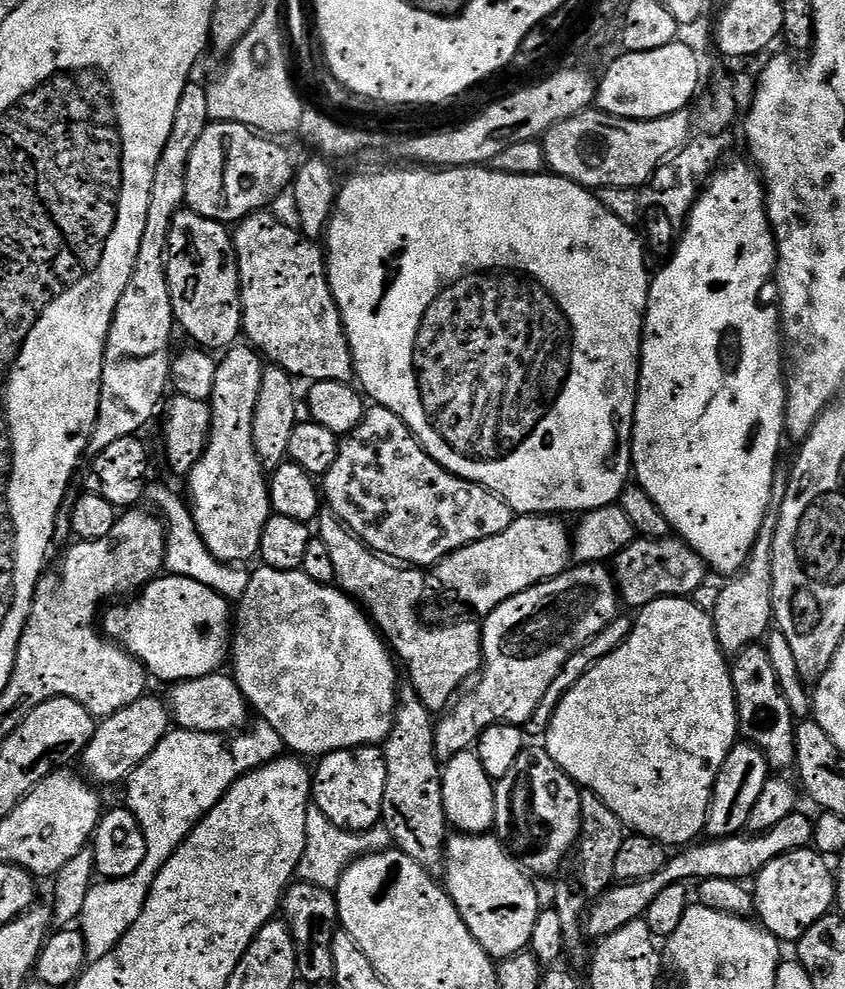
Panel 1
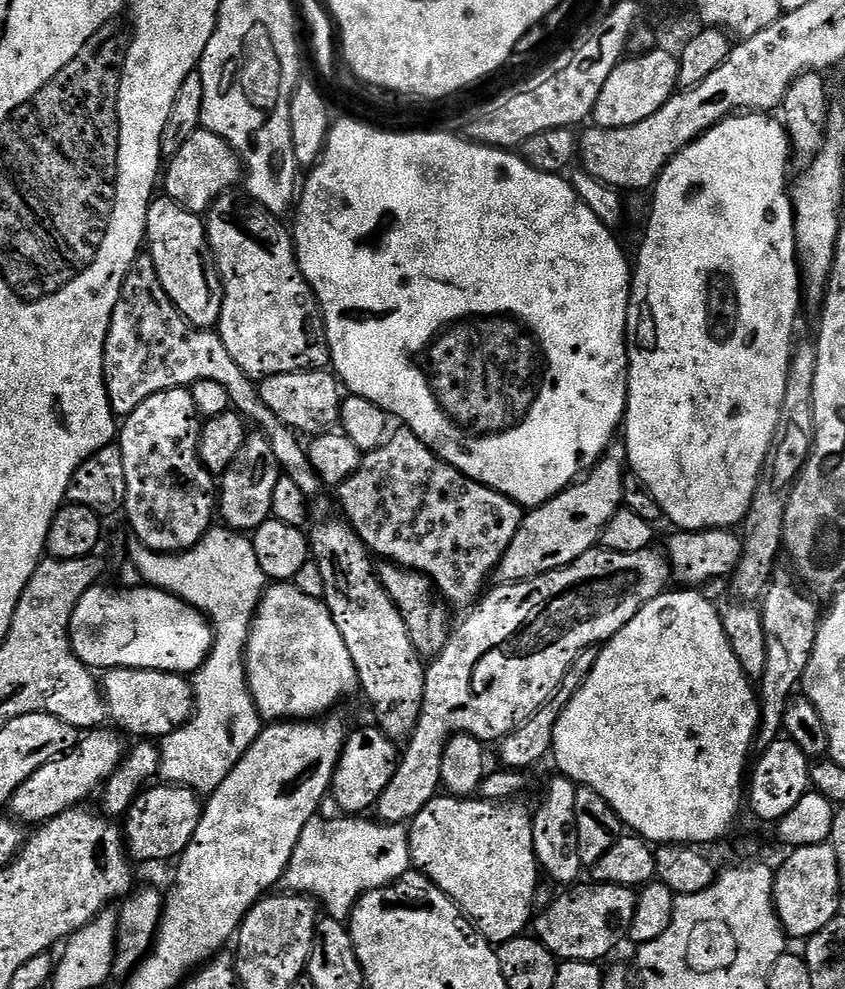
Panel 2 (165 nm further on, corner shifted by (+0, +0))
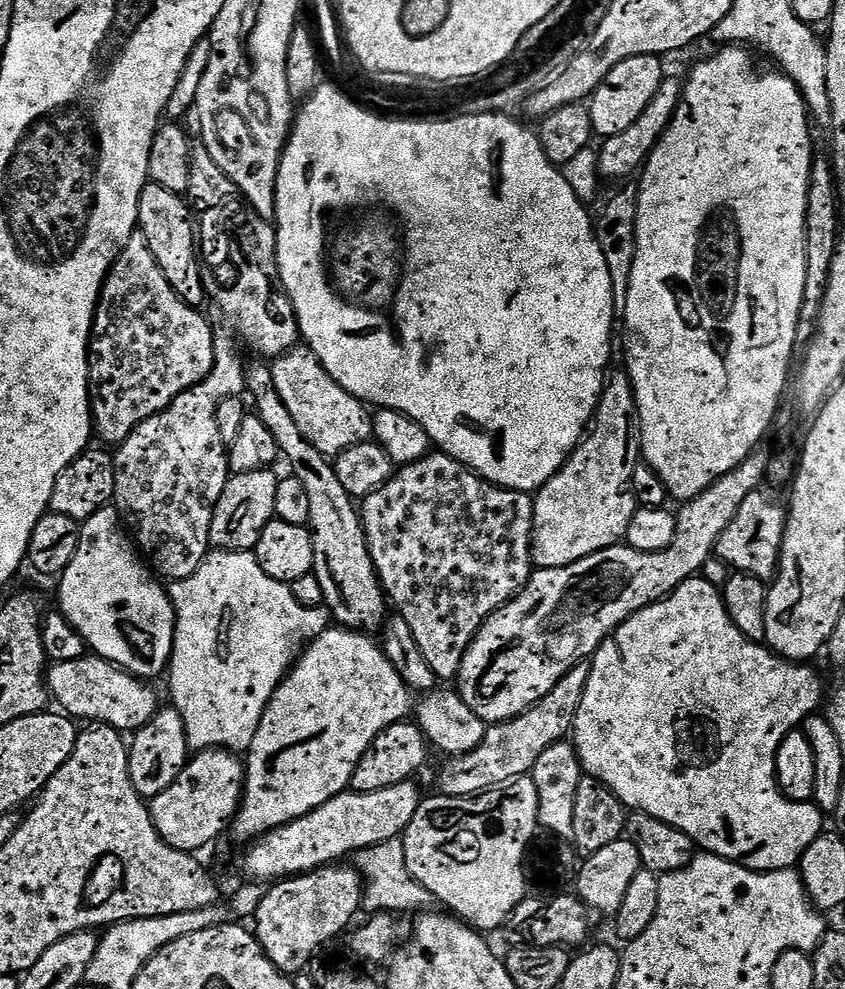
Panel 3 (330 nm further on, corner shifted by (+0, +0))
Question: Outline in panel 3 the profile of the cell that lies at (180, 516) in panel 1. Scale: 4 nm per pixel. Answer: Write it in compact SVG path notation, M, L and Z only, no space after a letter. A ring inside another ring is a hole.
M209 551L202 566L198 566L198 570L194 570L194 574L190 574L190 578L182 578L171 585L170 595L176 611L176 633L174 634L172 658L166 669L166 681L168 680L168 688L172 691L171 707L175 708L182 716L182 722L185 723L189 749L193 753L206 752L209 748L223 748L233 754L247 753L248 747L254 742L254 734L258 734L258 726L262 722L262 714L266 710L270 698L276 693L277 686L284 680L297 655L296 640L304 639L304 642L311 642L317 636L321 636L330 626L332 611L323 606L319 608L301 606L298 598L294 598L292 585L283 584L270 578L270 574L266 574L266 570L262 570L262 566L258 566L252 552Z

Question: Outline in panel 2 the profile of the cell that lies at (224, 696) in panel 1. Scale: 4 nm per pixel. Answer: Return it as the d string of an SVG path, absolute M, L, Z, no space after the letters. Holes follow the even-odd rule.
M112 668L102 676L108 715L134 738L163 738L188 723L194 715L191 683L183 675L152 669Z

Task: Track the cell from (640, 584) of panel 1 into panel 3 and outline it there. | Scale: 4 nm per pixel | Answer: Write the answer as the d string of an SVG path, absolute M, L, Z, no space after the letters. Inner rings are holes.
M767 490L750 494L750 498L746 498L746 502L738 506L734 522L730 522L722 538L718 538L715 555L725 560L737 572L757 576L765 582L771 581L780 567L780 551L787 521L785 505L781 501L779 504Z

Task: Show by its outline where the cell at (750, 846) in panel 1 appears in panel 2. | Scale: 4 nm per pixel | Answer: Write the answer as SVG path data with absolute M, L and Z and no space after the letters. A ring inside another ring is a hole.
M595 882L577 883L575 886L569 887L567 890L561 891L557 895L556 901L551 904L545 912L539 913L534 920L534 935L537 940L542 941L546 946L546 950L550 950L561 961L565 960L591 960L593 962L603 961L603 956L608 956L620 943L625 943L628 940L628 931L630 930L630 922L634 922L634 910L636 909L636 898L638 895L637 889L627 888L626 886L618 886L617 884L597 884Z

